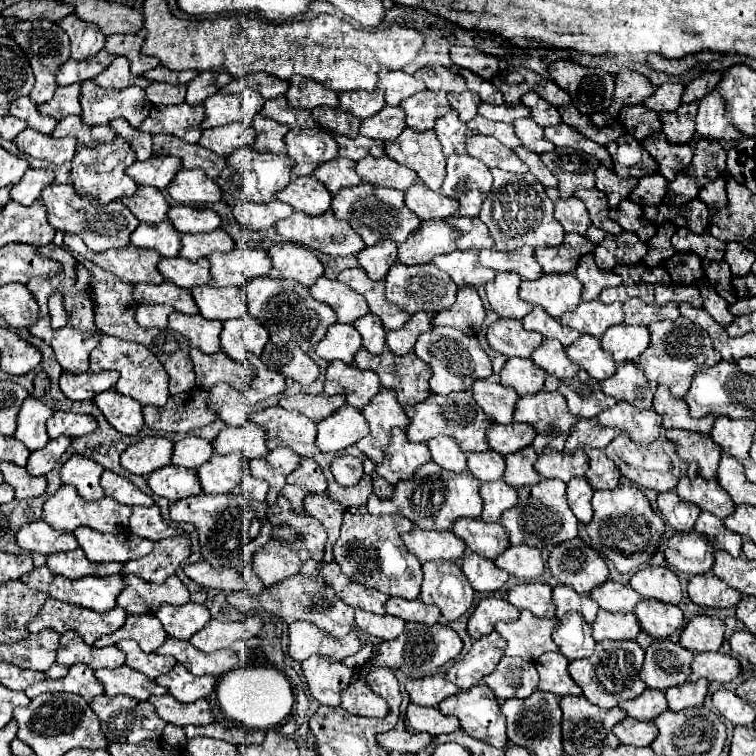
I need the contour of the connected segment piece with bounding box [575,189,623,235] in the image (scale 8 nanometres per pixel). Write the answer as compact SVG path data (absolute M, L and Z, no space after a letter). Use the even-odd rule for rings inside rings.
M577 189L575 197L581 199L591 215L591 221L595 227L609 231L611 235L621 235L623 229L619 227L619 223L609 219L609 207L607 207L607 199L603 199L603 193L599 193L597 189Z

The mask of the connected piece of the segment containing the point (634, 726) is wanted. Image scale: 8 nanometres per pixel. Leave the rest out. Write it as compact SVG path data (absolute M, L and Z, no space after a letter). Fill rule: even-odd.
M625 717L621 723L617 723L613 731L623 745L633 745L633 747L649 747L649 743L659 733L653 721L635 721L631 717Z

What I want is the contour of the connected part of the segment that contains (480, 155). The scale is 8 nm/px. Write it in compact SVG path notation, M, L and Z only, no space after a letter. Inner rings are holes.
M475 135L467 141L467 153L475 159L481 159L487 167L497 167L503 171L513 171L513 173L527 173L527 165L503 143L499 143L493 137L483 137Z

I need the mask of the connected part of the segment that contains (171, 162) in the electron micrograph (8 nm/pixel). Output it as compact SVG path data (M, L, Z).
M151 157L147 161L135 161L127 173L137 185L151 185L155 189L165 189L175 173L181 169L181 161L177 157Z

